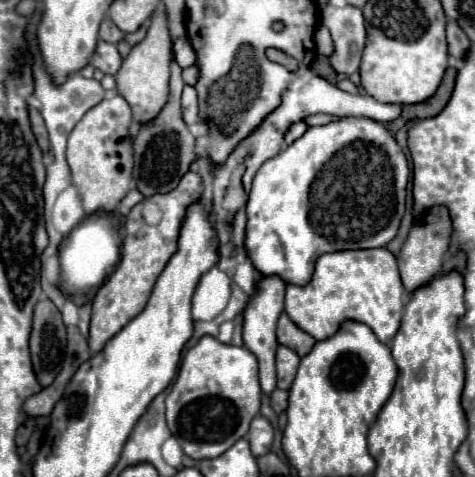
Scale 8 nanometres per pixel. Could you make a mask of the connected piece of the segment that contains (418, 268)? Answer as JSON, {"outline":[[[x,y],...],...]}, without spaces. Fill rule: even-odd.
{"outline":[[[433,206],[425,212],[425,216],[421,220],[417,220],[411,230],[409,236],[399,252],[399,272],[401,272],[401,280],[405,290],[411,294],[413,290],[417,290],[419,286],[425,286],[435,274],[439,274],[441,270],[441,258],[445,254],[445,250],[449,248],[453,240],[453,224],[451,224],[451,216],[449,210],[445,206]]]}

